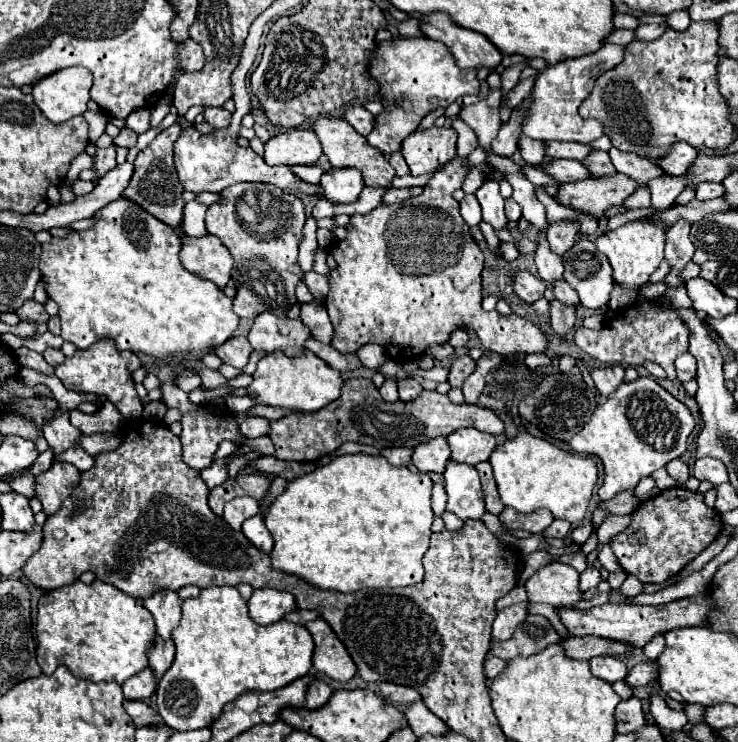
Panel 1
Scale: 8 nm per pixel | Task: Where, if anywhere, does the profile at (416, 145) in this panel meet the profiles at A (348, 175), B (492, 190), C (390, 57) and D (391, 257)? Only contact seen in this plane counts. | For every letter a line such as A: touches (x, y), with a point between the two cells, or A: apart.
A: apart
B: apart
C: touches (406, 137)
D: touches (444, 163)

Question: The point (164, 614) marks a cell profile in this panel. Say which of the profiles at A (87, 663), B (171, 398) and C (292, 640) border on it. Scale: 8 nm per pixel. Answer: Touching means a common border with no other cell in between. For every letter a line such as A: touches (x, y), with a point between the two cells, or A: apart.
A: touches (149, 614)
B: apart
C: touches (178, 620)

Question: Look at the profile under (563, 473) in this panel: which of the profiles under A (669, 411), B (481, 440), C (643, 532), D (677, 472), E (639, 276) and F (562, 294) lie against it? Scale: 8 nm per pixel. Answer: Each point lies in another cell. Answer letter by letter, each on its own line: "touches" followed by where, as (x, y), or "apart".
A: touches (581, 454)
B: touches (490, 453)
C: apart
D: apart
E: apart
F: apart

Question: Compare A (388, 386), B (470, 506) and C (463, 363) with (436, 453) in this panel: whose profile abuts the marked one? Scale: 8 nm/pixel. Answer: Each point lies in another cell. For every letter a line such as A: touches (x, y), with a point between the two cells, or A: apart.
A: apart
B: touches (445, 467)
C: apart

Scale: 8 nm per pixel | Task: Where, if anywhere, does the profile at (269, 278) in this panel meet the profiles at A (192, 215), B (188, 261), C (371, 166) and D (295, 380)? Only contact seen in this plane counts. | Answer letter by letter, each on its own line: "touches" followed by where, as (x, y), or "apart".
A: touches (204, 222)
B: touches (226, 249)
C: apart
D: apart

